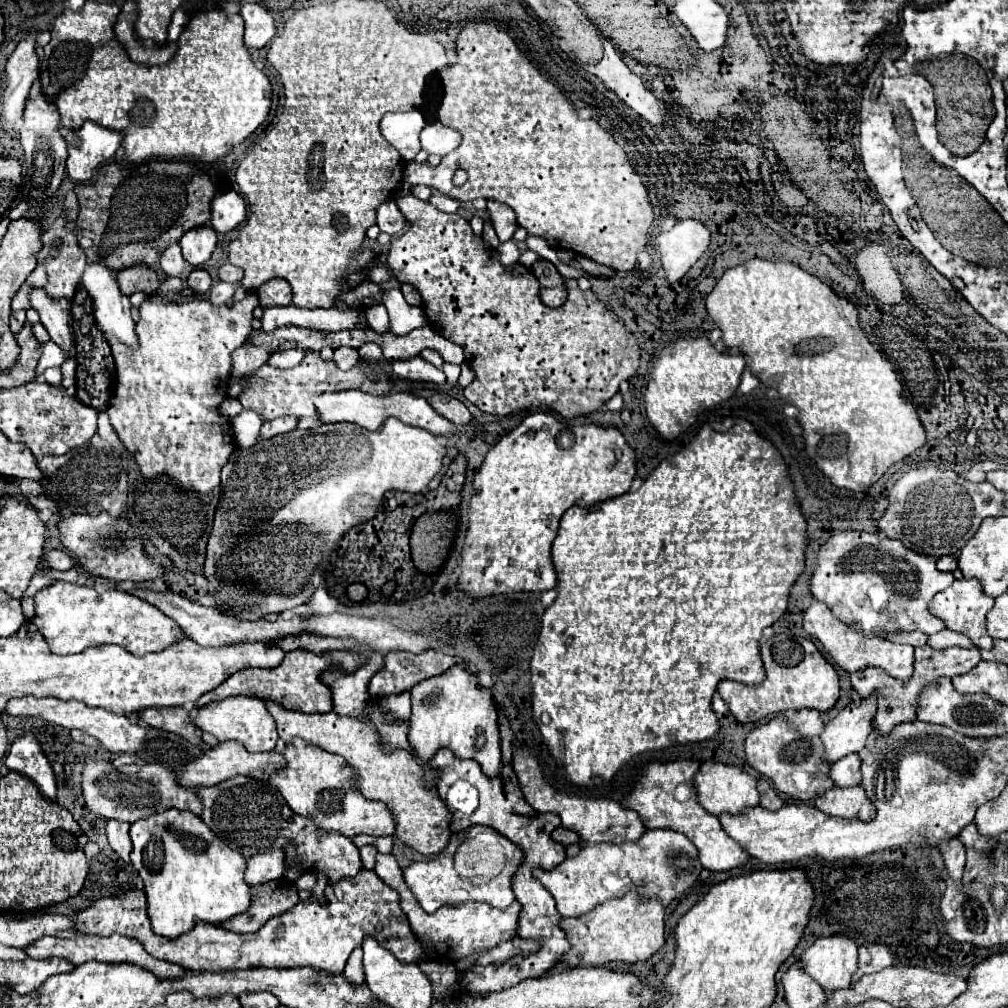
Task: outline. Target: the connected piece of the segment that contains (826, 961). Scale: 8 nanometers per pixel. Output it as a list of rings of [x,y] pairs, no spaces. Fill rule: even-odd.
[[[841,935],[823,937],[815,941],[799,961],[801,969],[825,991],[845,989],[851,985],[851,975],[857,971],[857,945]]]

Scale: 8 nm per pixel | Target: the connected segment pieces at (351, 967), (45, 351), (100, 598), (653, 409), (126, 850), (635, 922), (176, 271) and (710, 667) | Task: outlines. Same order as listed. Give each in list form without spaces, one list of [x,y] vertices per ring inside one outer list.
[[[359,947],[359,949],[355,949],[355,951],[349,955],[347,965],[345,965],[345,971],[343,971],[343,975],[347,977],[347,981],[349,981],[351,985],[355,985],[355,987],[359,987],[359,985],[365,983],[361,957],[363,957],[363,951],[361,951],[361,947]]]
[[[47,341],[41,345],[41,357],[39,357],[39,363],[37,363],[37,373],[35,373],[35,379],[37,381],[43,381],[43,371],[47,367],[61,367],[65,361],[67,361],[69,353],[63,351],[61,345],[55,345],[53,341]]]
[[[55,581],[35,595],[35,609],[37,619],[33,623],[37,623],[37,629],[55,653],[81,653],[87,647],[115,643],[133,655],[145,655],[161,651],[183,637],[181,627],[159,609],[117,589],[99,593],[93,587]]]
[[[705,337],[681,339],[667,345],[655,363],[645,391],[645,411],[649,423],[663,439],[675,439],[681,435],[681,427],[689,427],[697,421],[699,413],[719,405],[735,393],[743,369],[743,355],[719,353]]]
[[[109,819],[107,827],[105,827],[107,839],[111,849],[127,863],[129,861],[129,853],[131,853],[131,839],[129,839],[129,823],[127,821],[115,821]]]
[[[625,893],[619,899],[611,899],[597,905],[593,911],[581,917],[563,919],[561,929],[565,931],[567,941],[571,943],[571,951],[563,957],[563,961],[573,967],[597,967],[611,961],[647,961],[665,943],[663,917],[665,907],[659,899],[645,899],[639,897],[639,893]]]
[[[173,243],[171,247],[167,247],[163,253],[161,253],[161,263],[159,267],[169,275],[169,277],[179,277],[185,269],[185,261],[181,257],[181,247],[179,243]]]
[[[739,421],[727,433],[717,433],[705,425],[683,451],[663,459],[637,491],[607,499],[591,509],[571,507],[561,517],[561,527],[551,551],[557,569],[557,599],[543,613],[541,633],[531,657],[531,709],[547,749],[555,759],[563,761],[567,781],[579,787],[603,785],[635,755],[667,749],[679,739],[681,743],[705,741],[719,733],[719,721],[711,709],[711,697],[719,681],[733,679],[745,685],[757,685],[765,679],[757,641],[761,639],[763,629],[773,625],[787,609],[789,587],[805,565],[805,529],[807,523],[797,507],[793,483],[789,481],[781,455],[769,441],[759,437],[747,421]]]

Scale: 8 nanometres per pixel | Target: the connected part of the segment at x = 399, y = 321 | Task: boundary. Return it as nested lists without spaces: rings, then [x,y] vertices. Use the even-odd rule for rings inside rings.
[[[401,289],[386,290],[382,298],[382,304],[389,313],[389,331],[391,333],[407,335],[411,329],[419,329],[419,327],[427,325],[423,309],[409,305],[405,301]]]

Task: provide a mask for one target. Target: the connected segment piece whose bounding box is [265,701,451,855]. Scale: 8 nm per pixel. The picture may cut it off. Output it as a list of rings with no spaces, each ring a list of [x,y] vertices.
[[[265,701],[269,713],[277,721],[277,733],[281,743],[289,745],[295,737],[321,747],[327,753],[341,755],[349,769],[353,771],[353,781],[363,793],[363,797],[371,801],[381,801],[387,805],[395,819],[395,835],[415,851],[423,855],[437,855],[449,841],[451,831],[451,813],[447,805],[441,801],[441,797],[435,791],[429,791],[423,787],[423,769],[417,763],[417,759],[405,751],[405,749],[393,749],[385,751],[383,737],[367,721],[365,717],[345,717],[335,711],[331,713],[321,713],[321,715],[307,715],[299,711],[289,711],[283,709],[275,701]]]

